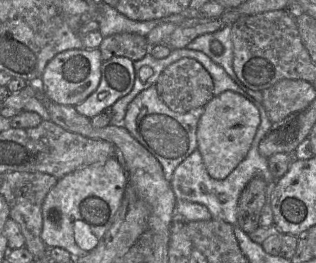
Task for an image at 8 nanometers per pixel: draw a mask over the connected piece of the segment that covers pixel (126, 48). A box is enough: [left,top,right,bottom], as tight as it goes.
[98,33,150,61]

